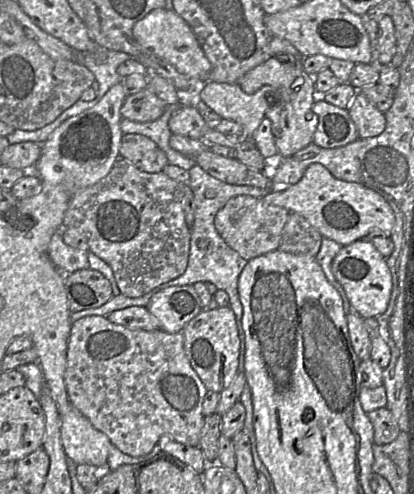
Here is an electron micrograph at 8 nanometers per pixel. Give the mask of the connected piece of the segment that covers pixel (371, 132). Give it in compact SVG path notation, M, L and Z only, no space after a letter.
M357 93L350 103L348 112L357 128L359 138L380 135L386 127L386 117L362 93Z

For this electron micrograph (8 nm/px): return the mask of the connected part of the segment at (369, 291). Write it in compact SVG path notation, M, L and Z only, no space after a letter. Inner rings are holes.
M369 238L342 246L332 261L332 272L345 290L357 315L369 319L376 318L386 311L391 297L392 276L386 258L374 247Z

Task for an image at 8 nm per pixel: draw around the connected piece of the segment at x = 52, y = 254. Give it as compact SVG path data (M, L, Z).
M61 228L53 235L48 246L48 255L52 263L64 274L88 269L88 254L89 251L75 249L65 244L61 236Z

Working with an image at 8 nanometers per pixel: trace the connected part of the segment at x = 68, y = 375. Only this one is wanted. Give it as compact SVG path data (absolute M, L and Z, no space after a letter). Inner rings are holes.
M86 316L72 323L66 360L65 385L71 405L84 415L97 430L107 435L111 444L122 453L132 457L147 455L158 443L162 435L169 435L177 442L187 446L198 446L204 422L203 401L208 390L192 368L185 354L183 332L170 334L161 329L154 331L131 330L110 322L105 316Z

